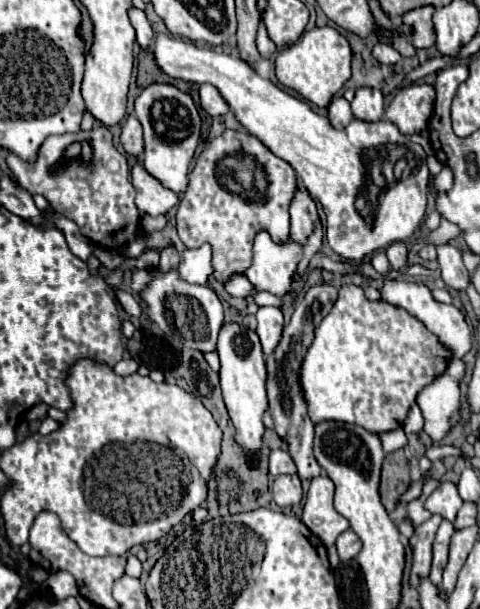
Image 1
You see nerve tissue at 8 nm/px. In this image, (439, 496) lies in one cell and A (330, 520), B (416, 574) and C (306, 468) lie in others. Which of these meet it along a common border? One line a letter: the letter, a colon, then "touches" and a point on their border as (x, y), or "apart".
A: apart
B: touches (439, 515)
C: apart

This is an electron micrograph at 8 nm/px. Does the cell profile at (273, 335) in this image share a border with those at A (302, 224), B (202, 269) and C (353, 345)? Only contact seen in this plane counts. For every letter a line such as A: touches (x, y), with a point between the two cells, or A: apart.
A: apart
B: apart
C: apart

